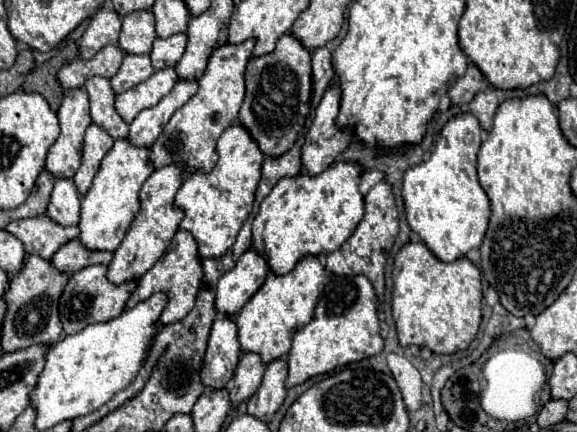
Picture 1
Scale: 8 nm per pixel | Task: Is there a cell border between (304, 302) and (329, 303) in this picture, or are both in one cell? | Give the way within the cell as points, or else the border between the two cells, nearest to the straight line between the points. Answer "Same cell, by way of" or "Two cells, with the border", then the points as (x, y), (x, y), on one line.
Two cells, with the border (286, 358), (291, 348), (293, 335), (301, 327), (311, 322), (315, 307), (325, 290), (325, 285), (327, 285), (330, 275)

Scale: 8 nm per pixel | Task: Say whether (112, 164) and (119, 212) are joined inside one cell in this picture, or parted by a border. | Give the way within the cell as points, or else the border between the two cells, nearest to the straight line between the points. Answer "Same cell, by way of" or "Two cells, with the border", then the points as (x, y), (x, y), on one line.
Same cell, by way of (117, 213)

